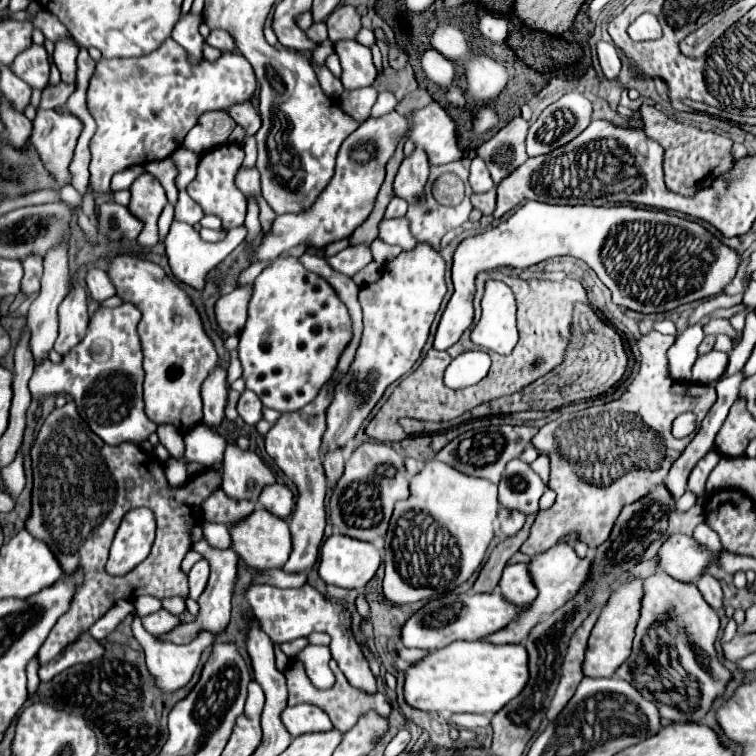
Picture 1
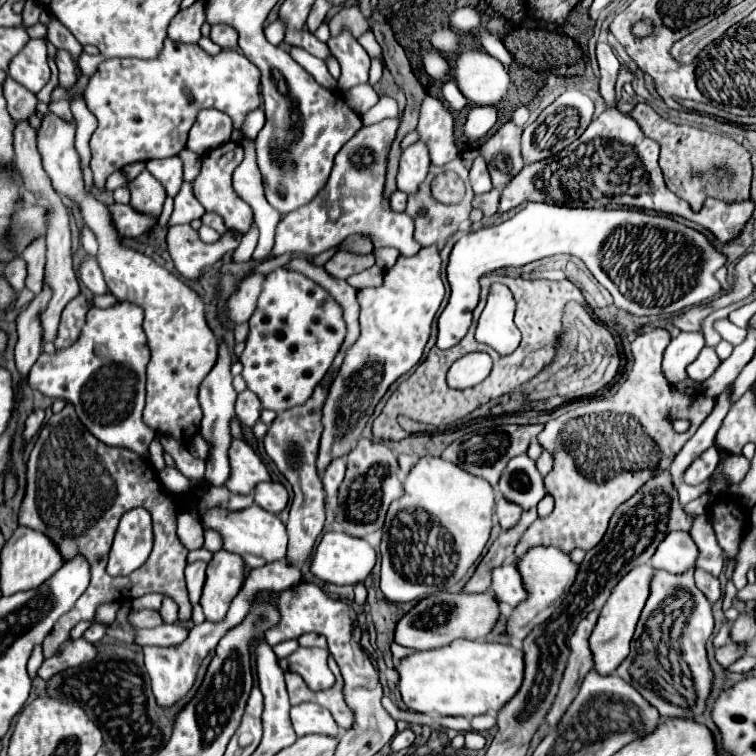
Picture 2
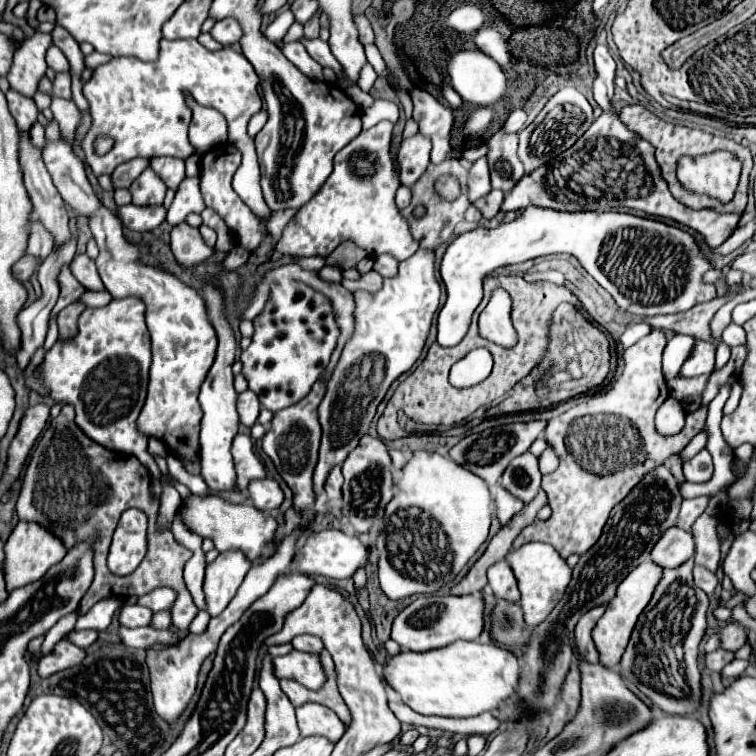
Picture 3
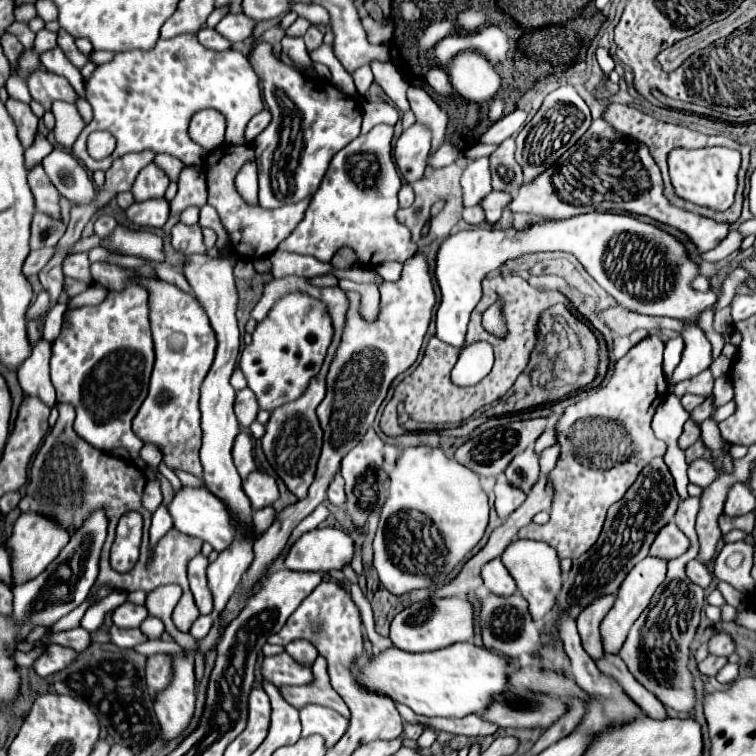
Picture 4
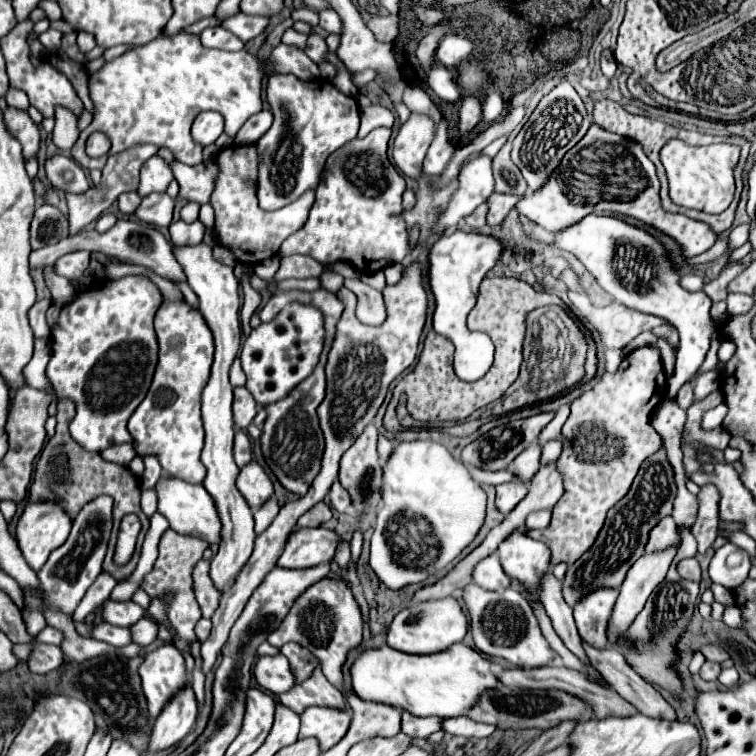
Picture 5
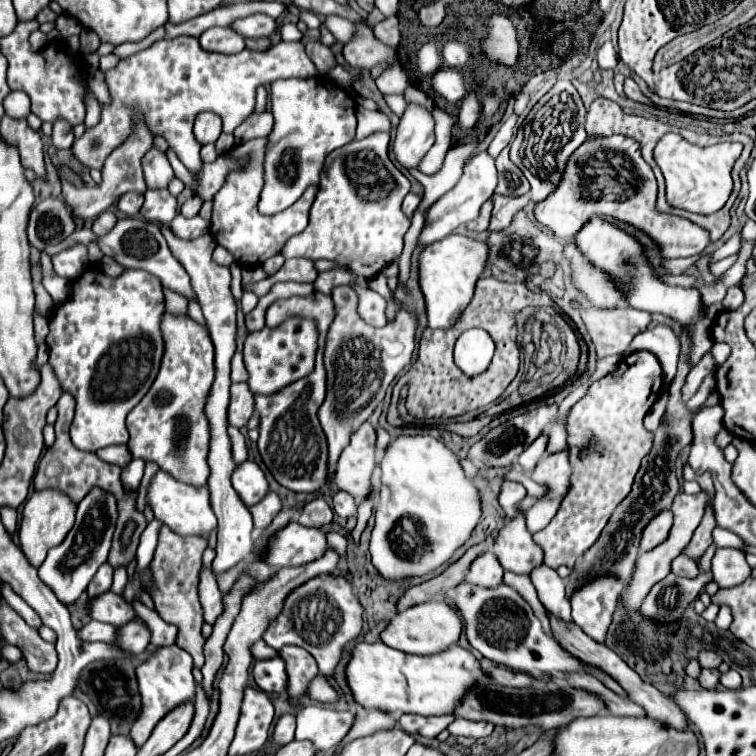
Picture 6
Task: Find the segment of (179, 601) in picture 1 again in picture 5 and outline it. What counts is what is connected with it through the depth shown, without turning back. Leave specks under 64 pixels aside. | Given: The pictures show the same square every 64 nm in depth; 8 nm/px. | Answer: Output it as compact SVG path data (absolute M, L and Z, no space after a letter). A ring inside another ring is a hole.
M142 618L140 622L136 622L134 626L128 626L130 634L132 634L132 642L138 644L138 646L148 646L156 640L156 632L158 632L158 626L152 622L152 620L146 620Z

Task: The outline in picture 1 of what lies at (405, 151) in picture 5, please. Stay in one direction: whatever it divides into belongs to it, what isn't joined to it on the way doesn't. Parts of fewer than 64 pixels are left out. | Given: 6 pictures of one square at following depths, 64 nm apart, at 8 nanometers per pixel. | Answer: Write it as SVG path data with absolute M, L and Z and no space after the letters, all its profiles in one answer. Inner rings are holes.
M414 148L414 152L406 156L398 168L398 174L394 180L394 192L396 196L404 198L408 204L422 202L426 180L428 180L426 152L420 148Z

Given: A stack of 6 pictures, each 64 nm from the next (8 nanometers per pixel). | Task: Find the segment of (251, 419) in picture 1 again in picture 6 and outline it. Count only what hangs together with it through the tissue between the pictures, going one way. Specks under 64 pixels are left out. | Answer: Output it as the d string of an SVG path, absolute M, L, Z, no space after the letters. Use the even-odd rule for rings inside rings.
M238 382L230 386L230 406L228 406L228 424L236 428L244 428L248 418L254 412L254 398L246 382Z

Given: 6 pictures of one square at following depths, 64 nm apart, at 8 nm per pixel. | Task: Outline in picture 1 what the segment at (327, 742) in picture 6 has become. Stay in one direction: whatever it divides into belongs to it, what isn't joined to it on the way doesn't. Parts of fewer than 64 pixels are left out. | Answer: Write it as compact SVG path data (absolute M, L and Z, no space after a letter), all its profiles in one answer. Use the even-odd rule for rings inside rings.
M298 704L294 708L286 708L282 712L282 720L292 736L308 732L328 732L334 728L326 712L312 704Z

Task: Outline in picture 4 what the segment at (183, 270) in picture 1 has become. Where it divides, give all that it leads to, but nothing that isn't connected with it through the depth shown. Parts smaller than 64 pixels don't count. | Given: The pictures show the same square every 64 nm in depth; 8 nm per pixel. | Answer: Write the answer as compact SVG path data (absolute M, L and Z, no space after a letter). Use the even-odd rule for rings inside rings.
M178 222L172 228L172 246L176 250L180 250L184 256L206 252L206 246L202 242L202 228L200 228L200 224L186 226L186 224Z

